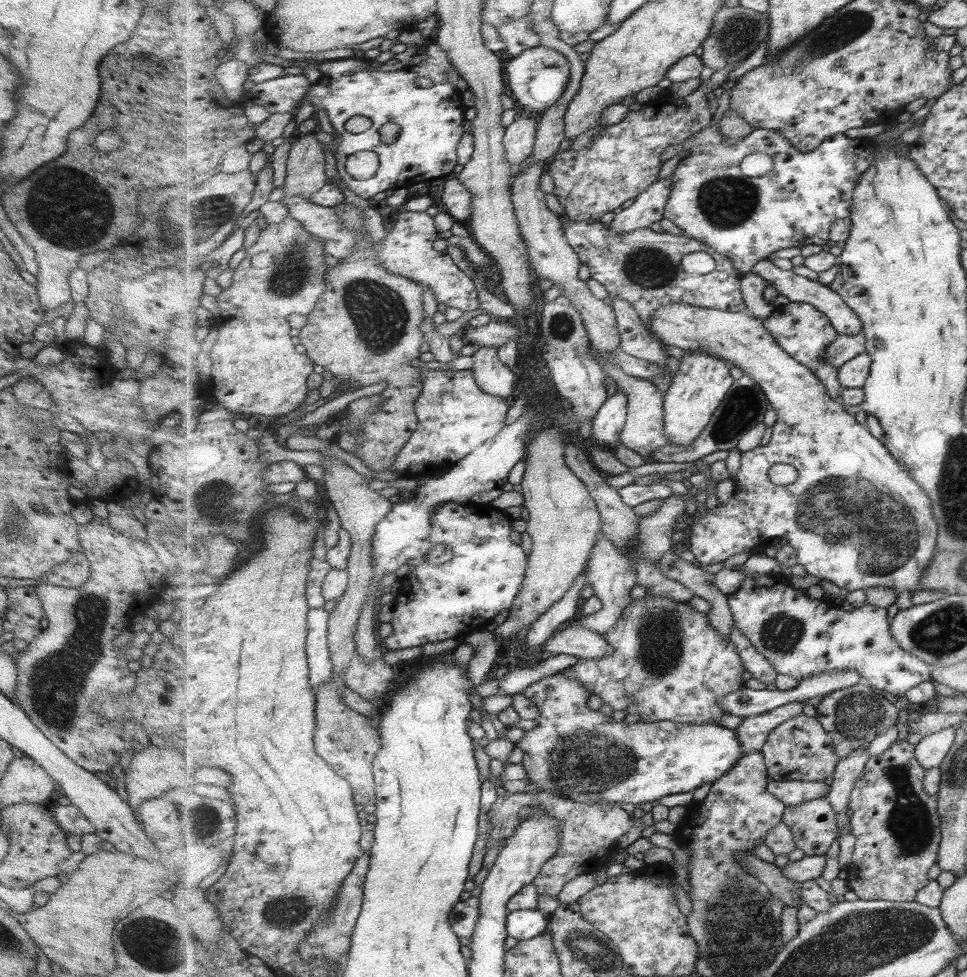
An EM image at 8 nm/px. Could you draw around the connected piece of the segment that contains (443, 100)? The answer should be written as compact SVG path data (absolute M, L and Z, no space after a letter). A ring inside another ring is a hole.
M437 43L426 46L425 53L427 59L416 66L405 67L395 72L385 72L385 70L359 70L357 74L351 76L341 76L339 80L327 80L315 76L310 91L307 94L310 102L315 108L323 108L328 115L335 132L337 132L338 149L335 154L337 162L337 172L340 178L347 184L347 187L358 196L371 201L371 198L379 192L385 192L392 188L405 188L417 182L429 183L434 179L441 179L451 172L456 172L457 164L457 146L461 136L465 134L463 122L465 122L465 106L463 105L463 94L453 84L447 81L447 72L456 71L451 65L451 59L445 50ZM419 78L429 78L434 85L428 88L417 86ZM353 116L365 116L372 121L372 126L361 133L349 132L345 130L345 122ZM394 122L402 126L399 138L393 144L385 144L380 135L381 126ZM373 151L380 156L380 167L377 174L369 180L357 180L348 173L346 164L347 159L356 152Z

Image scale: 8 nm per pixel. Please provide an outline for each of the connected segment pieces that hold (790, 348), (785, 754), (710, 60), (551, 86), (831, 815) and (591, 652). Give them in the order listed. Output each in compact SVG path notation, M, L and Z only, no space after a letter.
M790 301L777 307L765 322L766 327L791 356L811 367L823 379L828 388L827 394L841 401L843 386L838 379L839 366L831 366L822 358L825 349L840 335L838 329L831 324L830 318L814 304Z
M804 713L777 727L761 751L770 780L825 780L834 774L840 761L830 732L816 716Z
M740 2L735 7L723 5L722 10L715 15L712 29L710 37L702 44L704 53L701 58L705 66L717 72L745 61L759 48L761 42L770 38L770 17L768 13L751 10Z
M543 45L527 49L520 55L507 63L505 68L507 84L515 104L521 106L523 110L534 111L534 115L541 118L542 114L551 108L567 90L571 78L569 60L562 52Z
M822 799L788 807L783 822L794 832L805 855L825 855L840 832L834 806Z
M576 621L551 636L549 642L545 641L545 650L549 650L549 655L565 653L578 659L599 659L614 653L604 635L583 628Z

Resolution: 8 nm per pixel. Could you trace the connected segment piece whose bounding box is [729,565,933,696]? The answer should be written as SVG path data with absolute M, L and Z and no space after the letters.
M741 565L734 570L740 572L742 581L737 591L729 594L729 604L734 614L735 628L749 638L753 646L778 670L778 674L793 677L798 681L827 674L827 671L859 671L873 688L903 696L911 688L932 679L933 666L914 654L907 652L891 636L891 623L886 608L867 603L853 611L842 610L827 600L811 599L800 589L792 587L786 578L775 574L747 572Z

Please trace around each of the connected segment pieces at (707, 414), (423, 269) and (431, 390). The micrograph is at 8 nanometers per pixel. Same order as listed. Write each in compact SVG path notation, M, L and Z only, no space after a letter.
M688 351L680 359L679 369L665 393L665 432L673 445L691 446L699 439L736 380L731 378L726 360L709 356L706 352Z
M405 211L399 213L397 221L386 232L383 243L372 242L380 261L390 273L397 273L409 277L419 284L427 286L425 289L433 291L437 302L445 306L459 308L463 312L473 312L479 308L479 292L471 276L467 276L446 251L433 249L433 241L439 237L439 230L435 228L435 217L425 212Z
M423 367L417 368L420 370L424 382L423 391L421 391L421 395L416 401L419 427L412 439L399 451L399 456L395 458L395 464L389 466L391 473L396 473L398 477L409 479L433 476L439 471L449 470L467 456L470 456L476 448L494 439L506 428L507 410L512 404L512 400L507 397L493 396L483 392L483 388L474 378L472 369L441 371L424 369Z

